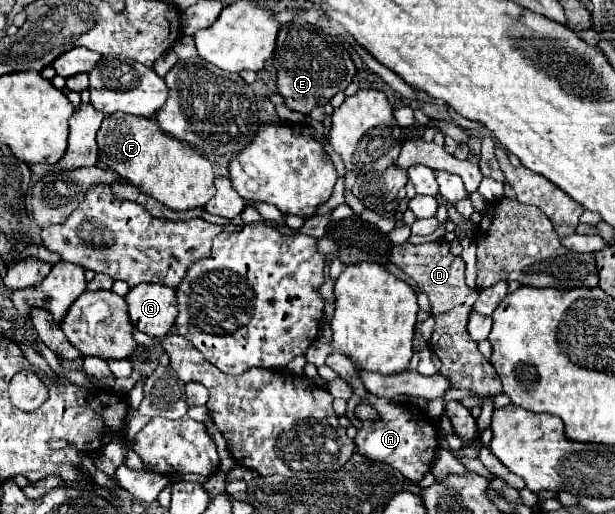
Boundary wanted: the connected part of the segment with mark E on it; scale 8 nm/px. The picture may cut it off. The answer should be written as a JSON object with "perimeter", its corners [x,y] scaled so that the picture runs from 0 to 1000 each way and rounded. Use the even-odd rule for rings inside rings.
{"perimeter":[[[485,43],[459,47],[442,125],[452,136],[449,163],[452,179],[462,191],[462,202],[488,222],[504,222],[507,210],[537,198],[537,191],[546,179],[559,175],[579,144],[579,128],[556,82],[517,54],[501,54],[498,47]]]}

